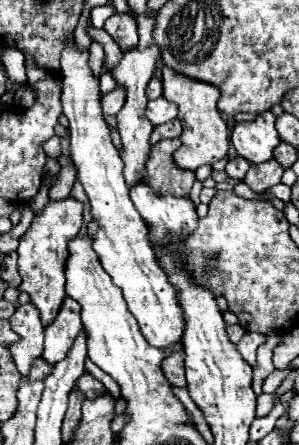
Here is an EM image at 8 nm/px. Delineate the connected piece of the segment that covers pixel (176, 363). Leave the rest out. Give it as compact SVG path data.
M178 353L178 357L170 355L168 359L164 359L162 363L162 371L166 375L166 379L176 385L176 387L186 387L186 379L184 379L184 355Z

